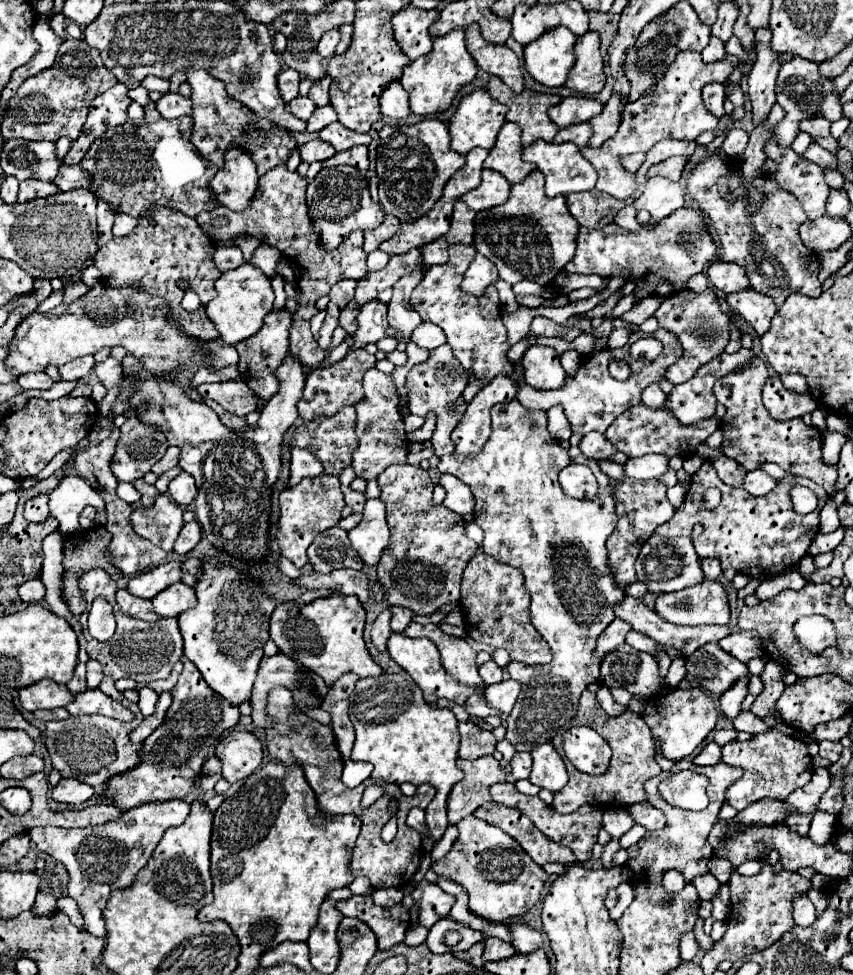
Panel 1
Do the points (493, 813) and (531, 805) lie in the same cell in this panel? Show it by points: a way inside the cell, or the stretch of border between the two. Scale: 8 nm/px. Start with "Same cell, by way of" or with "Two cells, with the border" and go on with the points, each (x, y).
Two cells, with the border (492, 801), (501, 804), (501, 806), (518, 808), (522, 814), (525, 814), (532, 820), (534, 826), (544, 836), (567, 847)

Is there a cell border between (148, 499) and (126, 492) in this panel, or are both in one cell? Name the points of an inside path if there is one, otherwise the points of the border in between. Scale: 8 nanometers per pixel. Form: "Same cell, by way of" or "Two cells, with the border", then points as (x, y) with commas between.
Two cells, with the border (132, 483), (132, 486), (134, 486), (134, 488), (140, 493), (140, 501)

